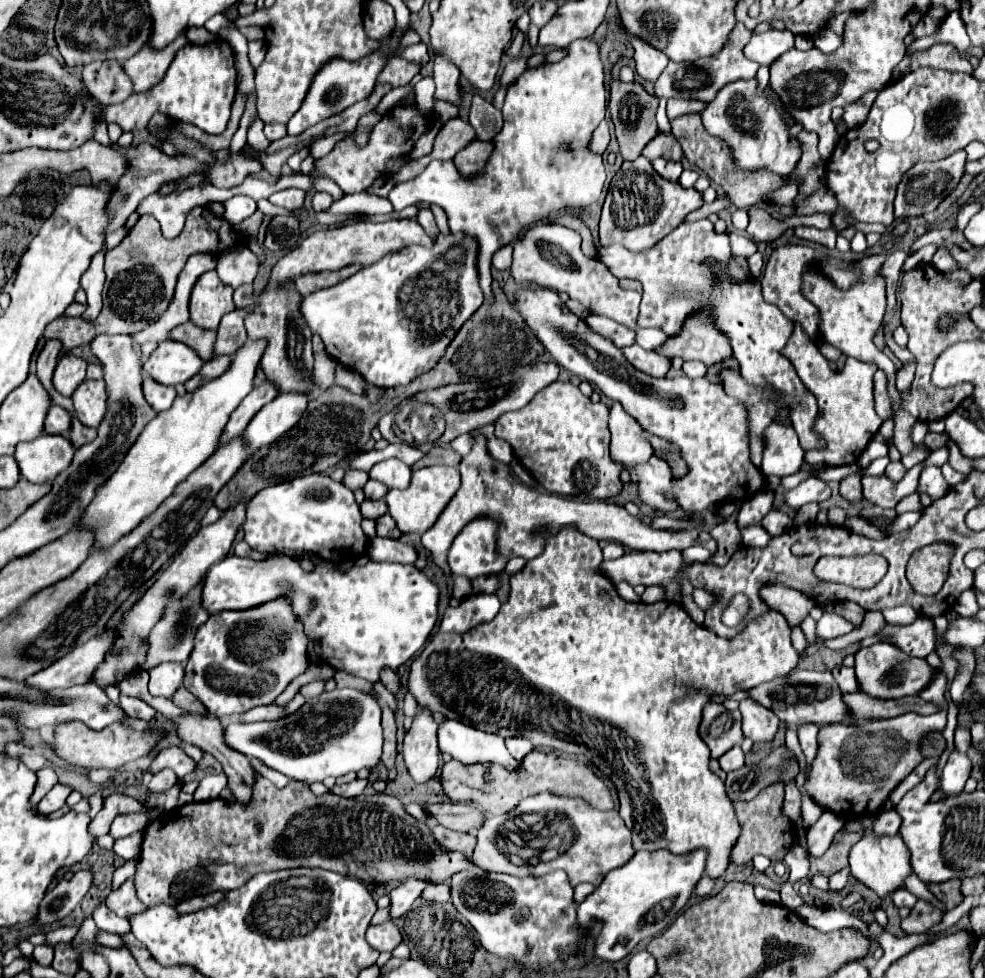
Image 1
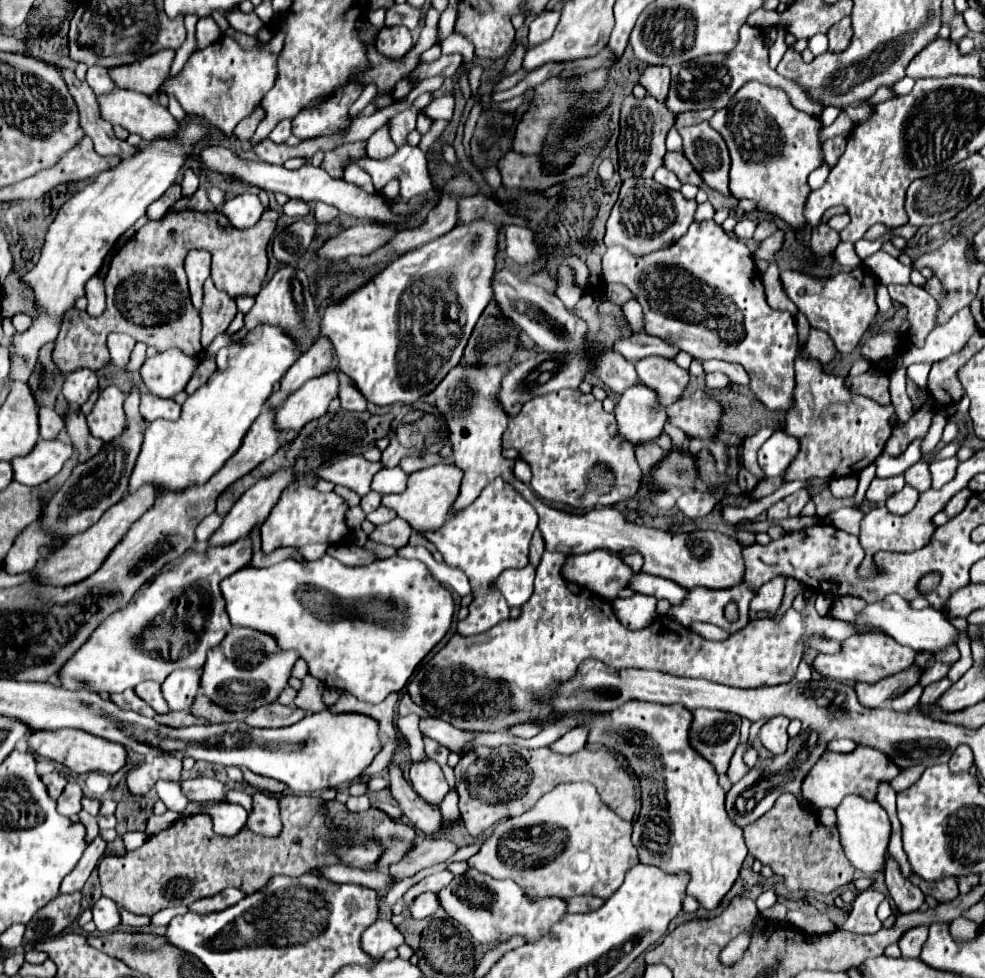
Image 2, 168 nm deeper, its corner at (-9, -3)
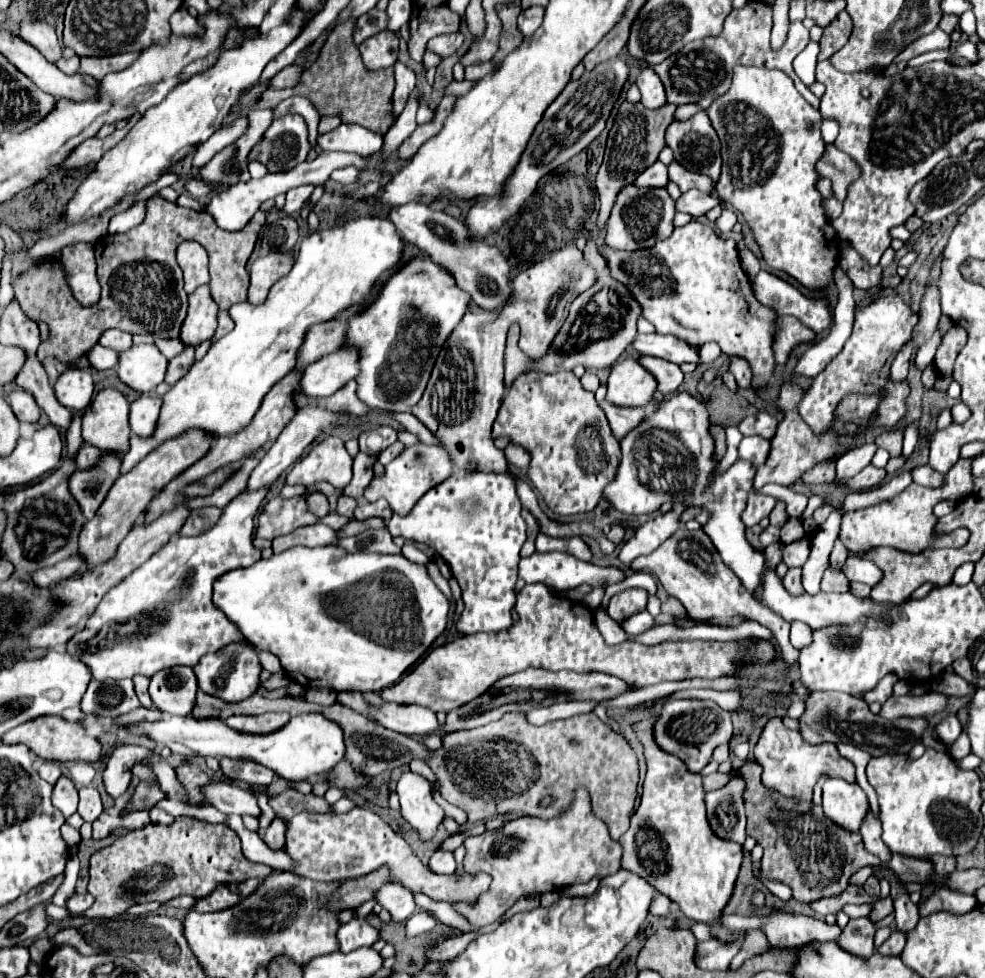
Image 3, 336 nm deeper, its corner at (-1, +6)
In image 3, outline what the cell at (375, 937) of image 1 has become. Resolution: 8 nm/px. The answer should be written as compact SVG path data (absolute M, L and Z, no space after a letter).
M353 918L337 930L339 952L343 954L361 946L371 946L375 940L379 940L379 930L373 928L365 918Z

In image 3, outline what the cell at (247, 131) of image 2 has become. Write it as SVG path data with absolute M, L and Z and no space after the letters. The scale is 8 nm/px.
M355 18L341 22L327 38L317 62L311 68L307 68L305 74L301 74L301 80L293 88L267 90L253 110L273 108L281 100L299 94L299 96L309 98L317 106L319 114L339 116L343 124L359 124L367 130L373 130L377 134L385 136L387 130L395 122L393 102L391 102L393 82L395 82L393 68L385 68L385 70L377 70L377 72L365 70L359 48L353 44L353 28L355 28Z

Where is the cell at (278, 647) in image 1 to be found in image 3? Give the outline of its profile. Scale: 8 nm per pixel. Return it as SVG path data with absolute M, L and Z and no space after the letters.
M229 644L229 646L221 648L219 652L205 654L193 670L197 676L199 688L205 694L221 698L225 702L241 702L241 700L249 698L251 694L255 694L261 684L261 680L259 680L261 666L257 662L257 654L247 644Z

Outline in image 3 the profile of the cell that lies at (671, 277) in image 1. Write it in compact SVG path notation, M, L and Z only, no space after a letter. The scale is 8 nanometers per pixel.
M691 220L649 250L619 252L603 246L603 254L613 278L633 292L643 306L643 316L659 334L673 334L697 346L717 342L723 354L749 362L755 390L765 386L773 376L775 360L771 344L777 314L753 298L733 240L721 240L711 226Z

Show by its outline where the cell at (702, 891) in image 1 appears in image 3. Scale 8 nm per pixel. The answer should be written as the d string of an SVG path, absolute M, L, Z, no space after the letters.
M657 893L657 895L653 898L649 914L655 916L667 915L674 906L674 903L671 902L667 896Z

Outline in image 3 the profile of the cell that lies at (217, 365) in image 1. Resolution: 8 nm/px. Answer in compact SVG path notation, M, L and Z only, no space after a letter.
M185 346L185 350L181 354L177 354L175 358L169 360L169 366L167 366L167 374L165 374L165 382L167 384L175 384L179 378L185 376L185 372L191 368L193 364L193 352L195 348L193 346Z

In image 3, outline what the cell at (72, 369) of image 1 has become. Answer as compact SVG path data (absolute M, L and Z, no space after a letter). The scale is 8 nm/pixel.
M67 368L55 382L55 396L63 406L83 412L93 398L91 372L87 368Z

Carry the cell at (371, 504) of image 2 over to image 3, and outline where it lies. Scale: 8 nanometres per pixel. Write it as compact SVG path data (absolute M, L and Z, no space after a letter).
M339 496L339 502L337 502L337 514L341 516L347 516L347 518L353 518L353 510L355 510L357 502L349 496Z

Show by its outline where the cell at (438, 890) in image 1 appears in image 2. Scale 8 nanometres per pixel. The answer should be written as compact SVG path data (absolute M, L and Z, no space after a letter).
M423 893L415 899L413 907L407 913L413 919L425 919L425 917L433 915L439 907L441 907L441 903L437 903L437 893Z

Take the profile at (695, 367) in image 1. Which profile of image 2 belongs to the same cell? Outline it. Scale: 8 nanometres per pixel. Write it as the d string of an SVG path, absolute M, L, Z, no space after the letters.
M705 373L705 385L709 389L721 389L727 387L731 381L723 373Z

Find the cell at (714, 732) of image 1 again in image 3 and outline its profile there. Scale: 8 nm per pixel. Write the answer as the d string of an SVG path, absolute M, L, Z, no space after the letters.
M667 700L657 716L653 738L661 750L681 758L689 772L701 772L709 764L713 750L731 740L731 732L731 712L719 704L711 700Z

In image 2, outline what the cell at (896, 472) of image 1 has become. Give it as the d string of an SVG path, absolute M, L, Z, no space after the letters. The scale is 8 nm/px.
M917 461L915 465L911 465L905 473L905 483L911 485L913 489L917 489L919 493L927 491L931 487L931 473L929 473L929 465L927 461Z

